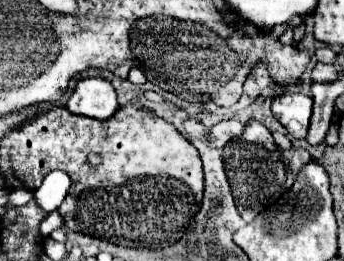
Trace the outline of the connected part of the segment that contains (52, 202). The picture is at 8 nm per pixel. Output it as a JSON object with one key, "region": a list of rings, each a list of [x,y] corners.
{"region":[[[55,170],[47,174],[43,184],[35,190],[35,200],[45,212],[53,212],[65,200],[69,186],[71,186],[71,180],[67,178],[67,174],[63,174],[61,170]]]}

